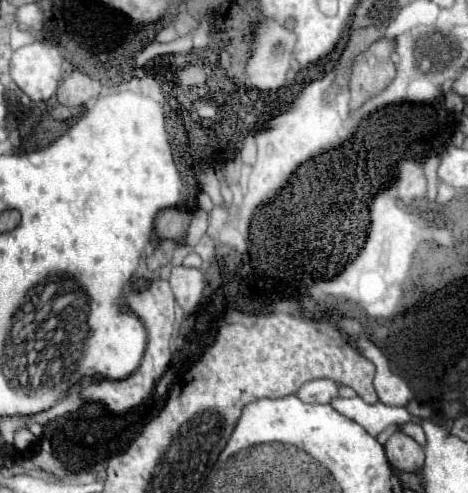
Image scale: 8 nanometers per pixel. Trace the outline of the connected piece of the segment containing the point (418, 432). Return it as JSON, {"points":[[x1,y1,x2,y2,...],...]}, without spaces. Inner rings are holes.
{"points":[[409,421,409,423,403,423,403,425,399,425,399,427,401,427,401,431,403,431,403,433,407,433,409,437,413,437,417,443,425,445,425,433,423,433,423,429,419,427,419,423]]}

